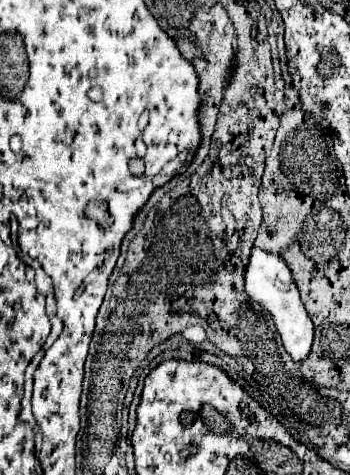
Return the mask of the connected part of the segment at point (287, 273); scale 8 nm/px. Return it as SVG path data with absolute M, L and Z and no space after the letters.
M252 249L252 257L250 257L250 265L246 267L244 281L246 281L248 301L264 305L264 309L274 317L276 329L292 359L294 361L306 359L310 355L312 341L314 341L314 323L300 299L300 291L292 279L292 271L288 263L284 263L284 257L264 249Z

